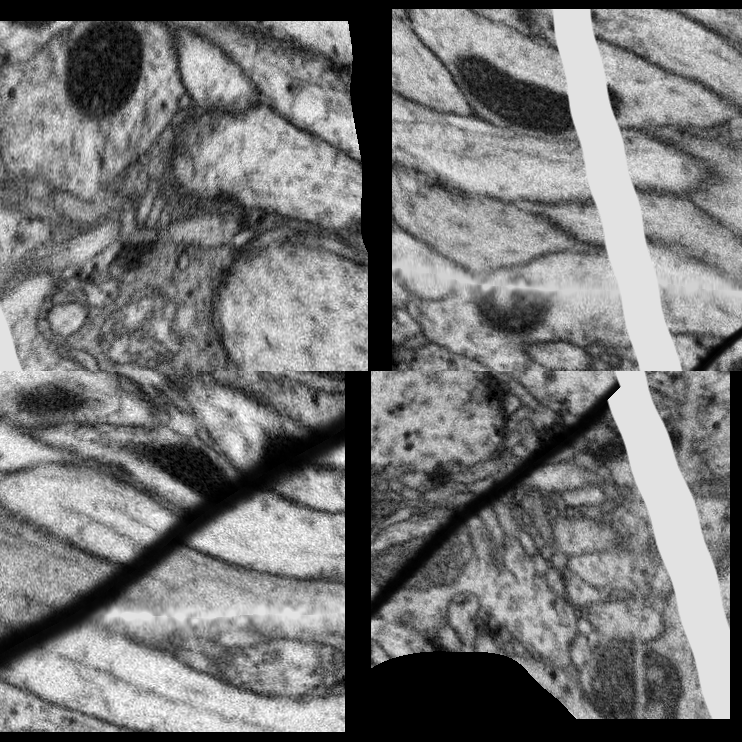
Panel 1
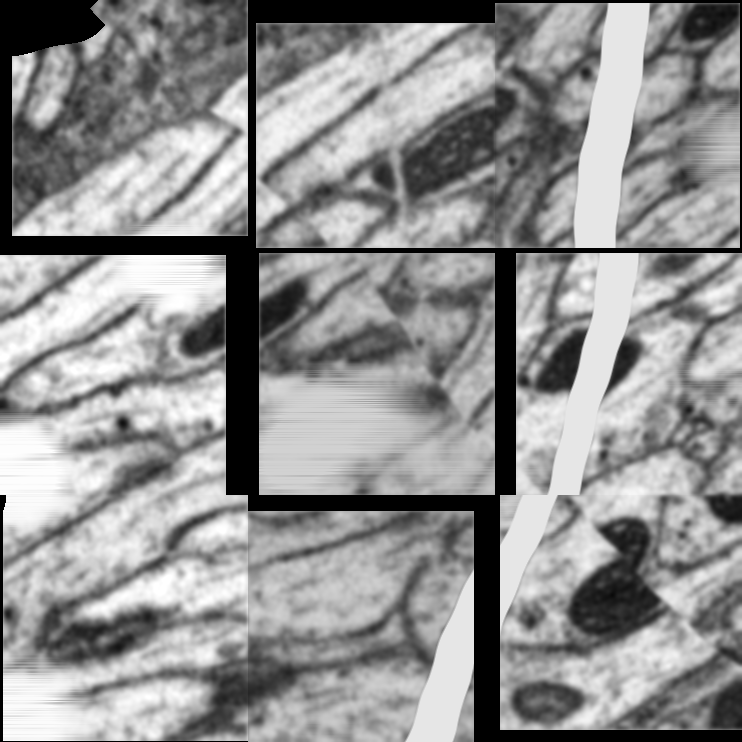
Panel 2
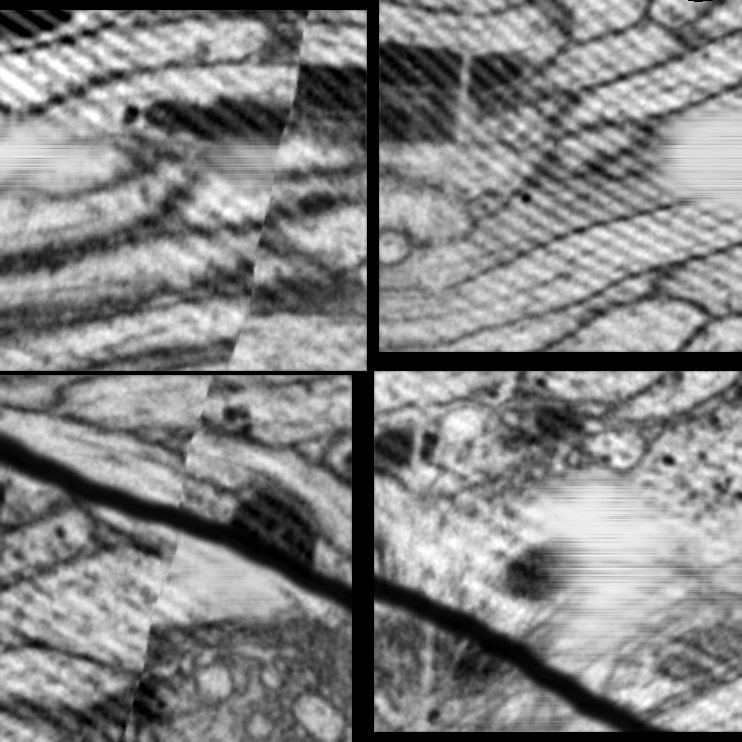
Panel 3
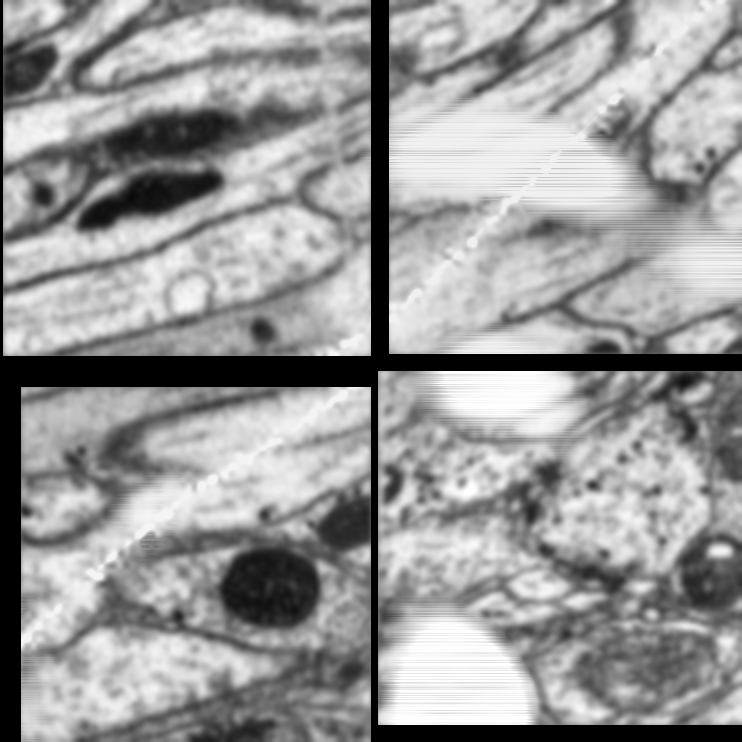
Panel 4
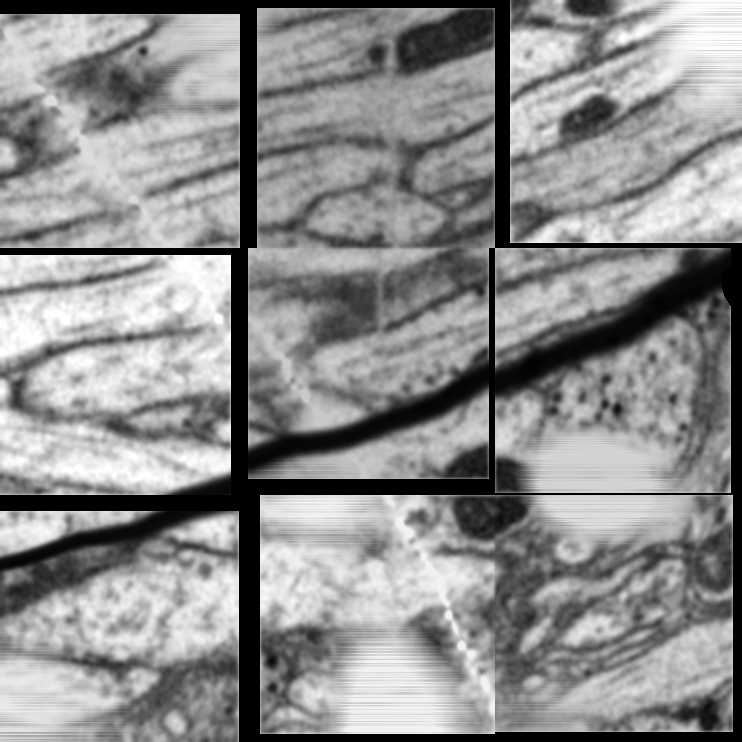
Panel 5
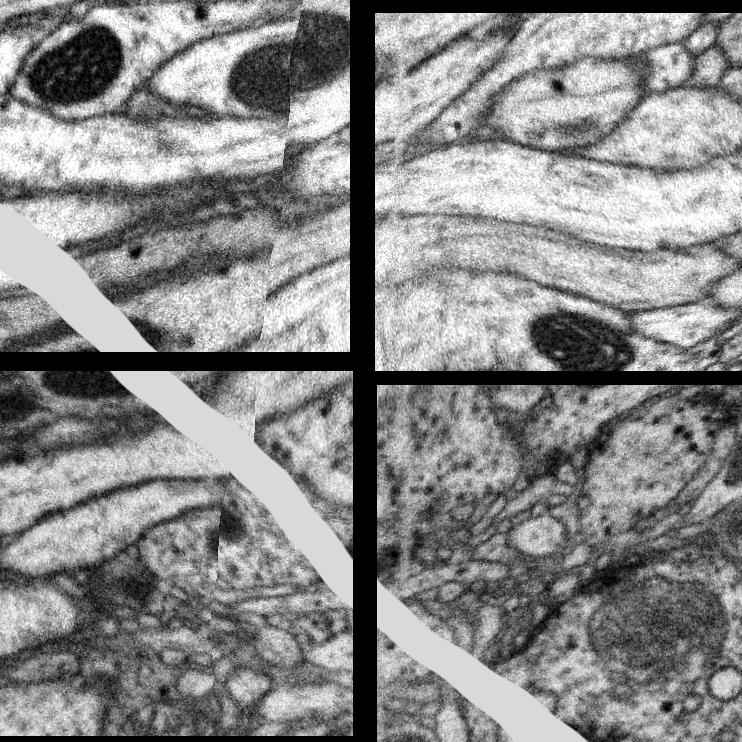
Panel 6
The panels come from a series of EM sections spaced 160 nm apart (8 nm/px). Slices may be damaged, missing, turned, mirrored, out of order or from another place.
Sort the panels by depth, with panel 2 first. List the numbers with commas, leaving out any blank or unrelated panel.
2, 5, 3, 4, 1, 6

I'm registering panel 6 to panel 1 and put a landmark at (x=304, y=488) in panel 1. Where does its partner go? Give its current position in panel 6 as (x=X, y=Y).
(x=11, y=174)

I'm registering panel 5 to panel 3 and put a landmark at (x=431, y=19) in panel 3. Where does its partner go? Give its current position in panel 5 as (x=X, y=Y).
(x=351, y=14)

